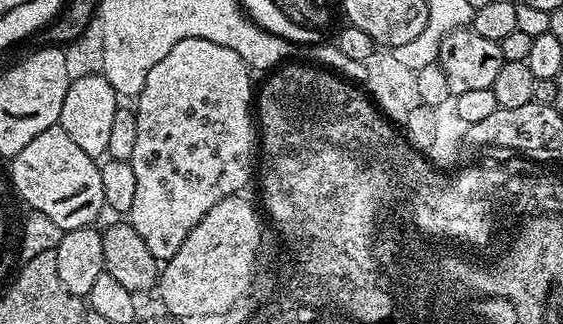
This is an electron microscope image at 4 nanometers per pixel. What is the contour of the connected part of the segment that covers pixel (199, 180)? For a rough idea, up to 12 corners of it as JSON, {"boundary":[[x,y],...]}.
{"boundary":[[175,42],[135,98],[127,223],[158,262],[251,184],[255,80]]}

